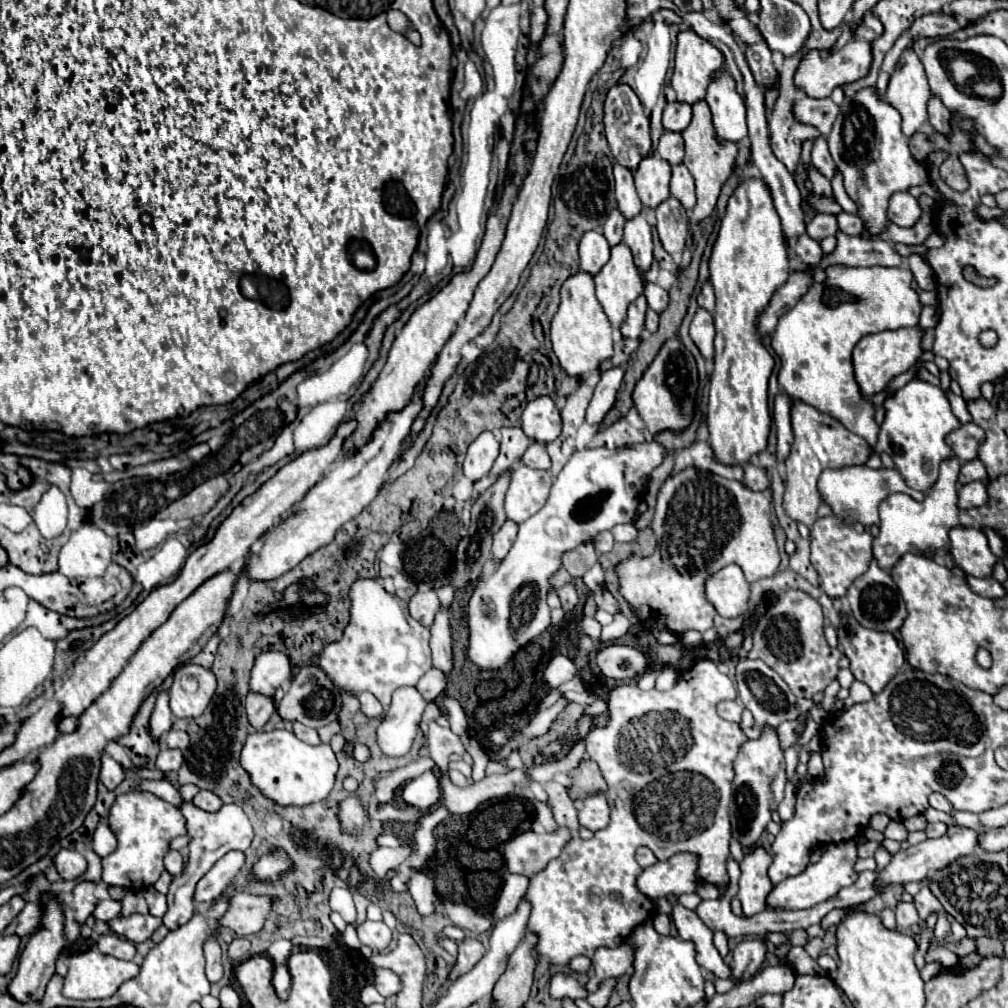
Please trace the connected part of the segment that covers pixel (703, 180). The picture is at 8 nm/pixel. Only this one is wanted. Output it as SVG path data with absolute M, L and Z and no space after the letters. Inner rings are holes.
M705 100L693 104L693 120L691 124L685 128L683 132L685 138L685 160L683 164L687 166L687 170L691 172L691 176L695 178L695 192L697 192L697 204L689 214L689 222L691 224L699 224L701 220L709 218L711 212L715 210L721 186L725 184L725 180L731 176L733 172L733 162L737 158L737 150L739 146L733 142L719 142L717 136L713 134L713 122L711 122L711 110L707 106Z

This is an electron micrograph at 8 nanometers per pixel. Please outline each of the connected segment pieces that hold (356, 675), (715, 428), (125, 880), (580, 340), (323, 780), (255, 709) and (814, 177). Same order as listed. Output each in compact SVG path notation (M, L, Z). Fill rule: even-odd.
M357 580L351 586L351 620L343 632L339 642L331 642L323 648L323 652L315 658L319 666L327 672L327 676L335 682L337 688L343 688L351 694L371 692L385 708L389 708L391 694L401 686L415 686L417 680L431 668L431 650L429 650L429 630L421 626L417 620L409 616L407 602L401 598L387 594L377 580Z
M745 178L729 198L709 270L717 296L715 374L709 384L707 404L709 444L723 464L745 464L751 454L759 454L767 448L771 426L767 382L775 360L761 344L757 318L767 308L773 292L789 278L789 250L783 240L781 220L761 180Z
M129 792L115 798L109 810L109 826L117 836L117 850L101 860L103 882L125 890L145 890L157 882L163 866L163 856L173 838L187 834L181 810L149 792Z
M577 272L563 284L561 304L551 322L551 342L553 352L567 376L585 378L587 374L599 370L605 360L613 358L611 324L595 298L595 284L587 272Z
M289 730L249 734L241 752L241 766L249 772L263 796L275 800L279 806L303 806L325 800L337 774L337 758L329 744L305 744Z
M247 694L247 702L245 702L245 708L247 708L247 720L249 724L255 728L255 730L261 730L271 714L273 714L273 698L265 698L261 694Z
M811 166L811 170L809 170L809 180L811 180L811 184L813 184L813 194L817 194L817 196L831 196L831 198L833 198L831 182L829 182L825 176L821 176L813 166Z

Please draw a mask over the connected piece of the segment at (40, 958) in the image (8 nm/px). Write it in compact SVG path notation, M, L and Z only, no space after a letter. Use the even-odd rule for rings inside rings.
M45 894L45 916L43 916L43 928L39 932L35 932L25 950L21 952L21 958L19 958L19 968L17 968L17 974L15 978L9 982L7 986L7 992L19 1000L21 1004L25 1002L37 1002L43 998L45 994L45 986L49 982L49 978L55 974L55 960L57 956L61 954L63 946L65 946L65 936L63 936L63 910L61 910L61 904L49 894Z

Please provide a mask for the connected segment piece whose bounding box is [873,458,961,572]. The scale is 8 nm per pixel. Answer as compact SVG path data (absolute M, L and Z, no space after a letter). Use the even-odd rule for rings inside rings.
M951 458L941 464L939 480L927 492L923 502L915 502L907 494L891 494L883 504L879 504L879 534L873 540L873 558L879 568L891 572L899 558L905 552L931 552L949 542L949 530L959 526L959 508L957 508L957 476L959 476L959 460Z

